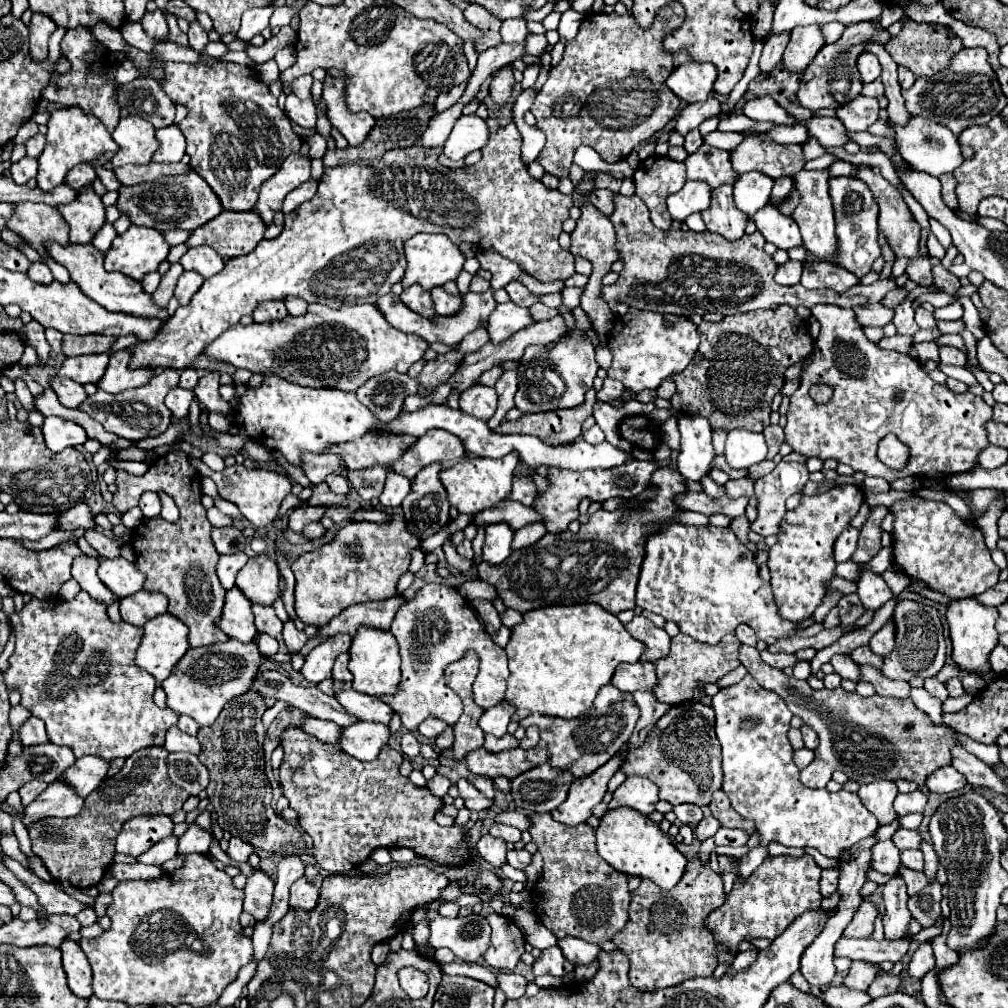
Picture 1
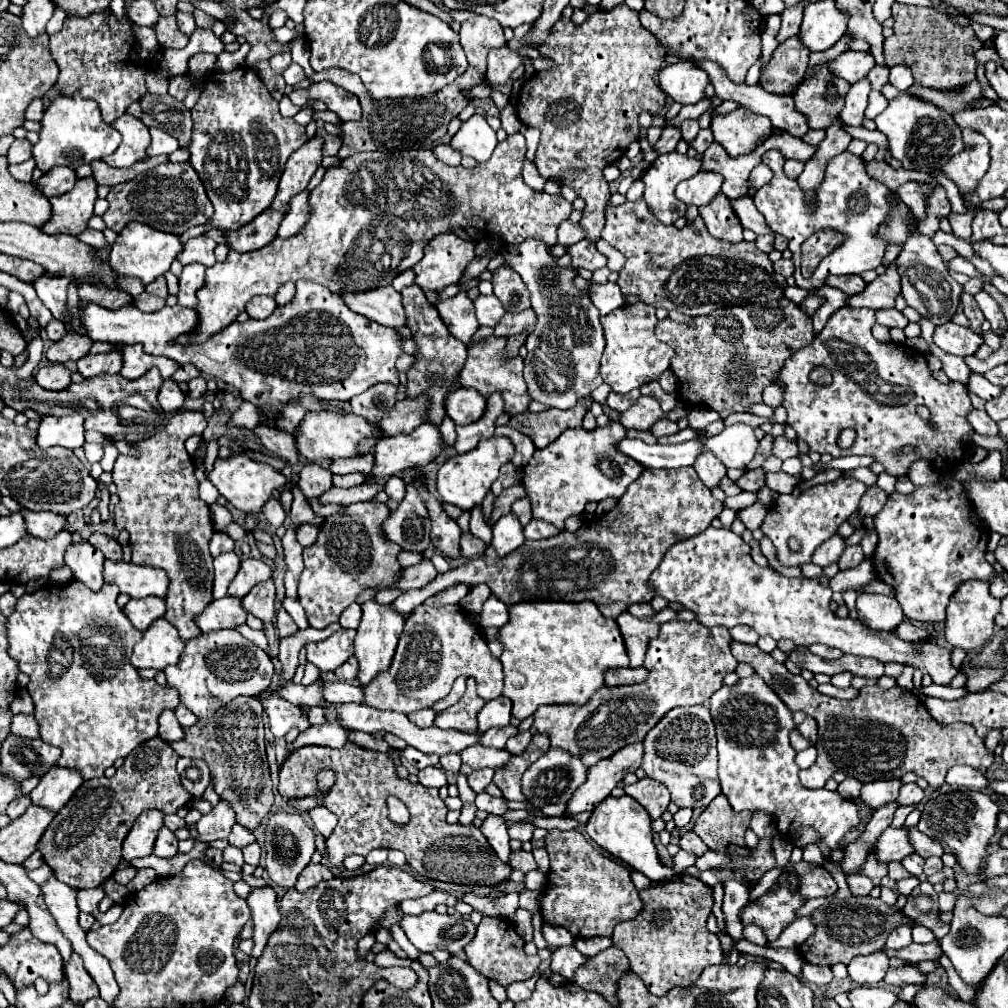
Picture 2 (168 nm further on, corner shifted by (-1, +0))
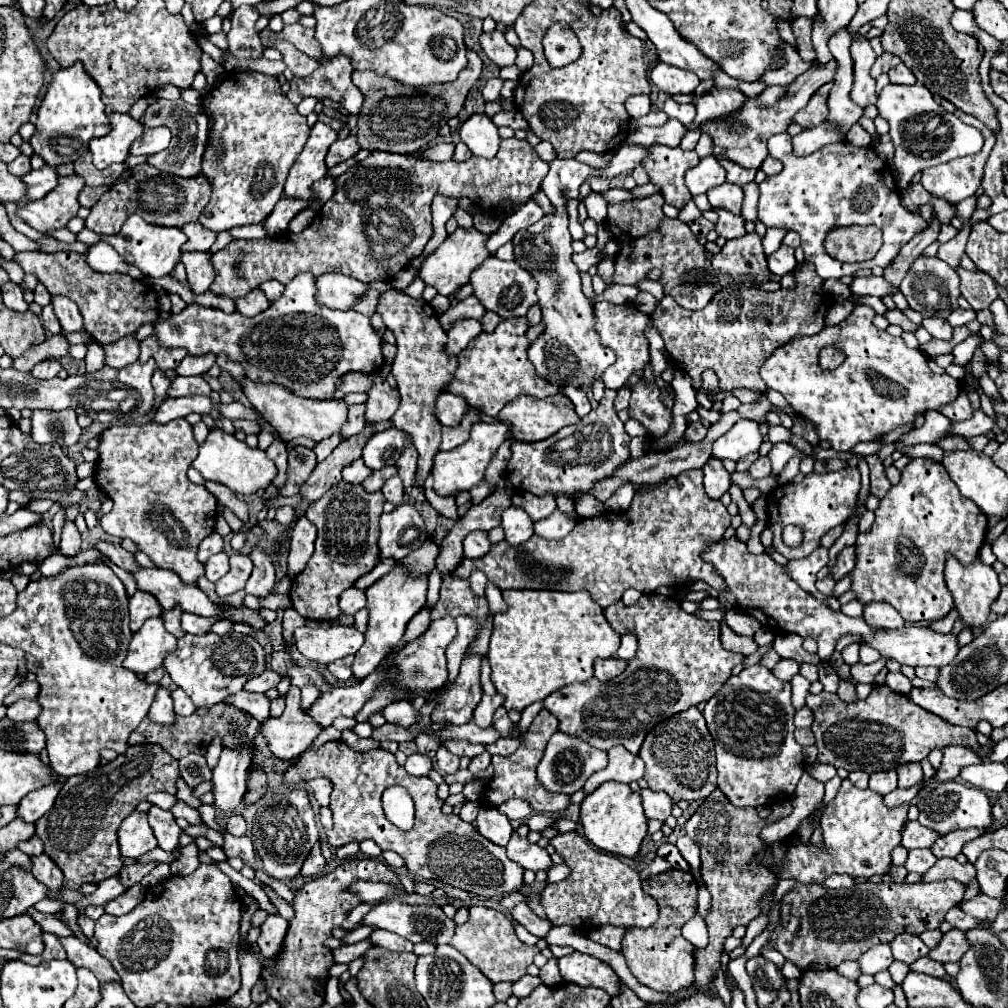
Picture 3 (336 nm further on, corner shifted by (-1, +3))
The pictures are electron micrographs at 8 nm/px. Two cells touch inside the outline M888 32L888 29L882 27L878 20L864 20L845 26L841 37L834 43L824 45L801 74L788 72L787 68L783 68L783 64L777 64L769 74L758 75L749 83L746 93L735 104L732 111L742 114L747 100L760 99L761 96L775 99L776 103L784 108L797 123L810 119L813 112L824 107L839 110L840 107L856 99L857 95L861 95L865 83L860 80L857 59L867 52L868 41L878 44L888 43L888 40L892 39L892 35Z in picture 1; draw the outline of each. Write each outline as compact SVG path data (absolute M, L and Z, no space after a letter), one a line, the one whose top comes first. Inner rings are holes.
M864 20L845 26L841 37L834 43L824 45L808 68L801 73L800 88L796 92L797 102L812 112L824 107L839 110L840 107L851 103L857 95L861 95L865 84L860 80L857 59L867 52L868 41L878 44L888 43L888 40L892 39L892 35L888 32L878 20Z
M777 64L772 72L769 72L769 74L760 74L749 83L746 93L735 104L732 111L742 114L744 104L747 100L760 99L761 96L768 96L775 99L776 103L784 108L797 123L803 123L813 116L813 112L802 107L797 102L796 92L800 88L800 82L801 74L788 72L787 68L783 68L783 64Z

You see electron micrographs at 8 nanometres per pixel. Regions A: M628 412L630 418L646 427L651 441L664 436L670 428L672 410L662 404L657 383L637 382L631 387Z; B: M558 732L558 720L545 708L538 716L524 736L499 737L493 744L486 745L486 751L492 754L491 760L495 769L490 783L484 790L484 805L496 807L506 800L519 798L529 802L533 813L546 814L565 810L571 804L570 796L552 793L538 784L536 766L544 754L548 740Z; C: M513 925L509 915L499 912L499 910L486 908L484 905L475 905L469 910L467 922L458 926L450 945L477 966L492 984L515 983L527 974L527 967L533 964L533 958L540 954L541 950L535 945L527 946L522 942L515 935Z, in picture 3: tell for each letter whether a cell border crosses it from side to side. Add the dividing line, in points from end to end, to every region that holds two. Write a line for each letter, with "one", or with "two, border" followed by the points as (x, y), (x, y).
A: one
B: two, border (520, 736), (520, 742), (512, 753), (506, 756), (498, 753), (492, 755)
C: one

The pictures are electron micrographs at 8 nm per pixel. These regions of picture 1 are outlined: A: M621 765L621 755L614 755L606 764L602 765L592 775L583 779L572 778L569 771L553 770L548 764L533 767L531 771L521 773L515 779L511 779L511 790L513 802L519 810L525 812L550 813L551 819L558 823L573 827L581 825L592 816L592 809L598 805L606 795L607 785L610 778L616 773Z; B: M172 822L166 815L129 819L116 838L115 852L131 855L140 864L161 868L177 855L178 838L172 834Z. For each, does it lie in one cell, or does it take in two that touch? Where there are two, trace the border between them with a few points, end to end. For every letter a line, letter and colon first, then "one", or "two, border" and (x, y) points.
A: two, border (573, 778), (566, 797), (549, 812)
B: two, border (172, 836), (169, 835), (161, 838), (134, 857)

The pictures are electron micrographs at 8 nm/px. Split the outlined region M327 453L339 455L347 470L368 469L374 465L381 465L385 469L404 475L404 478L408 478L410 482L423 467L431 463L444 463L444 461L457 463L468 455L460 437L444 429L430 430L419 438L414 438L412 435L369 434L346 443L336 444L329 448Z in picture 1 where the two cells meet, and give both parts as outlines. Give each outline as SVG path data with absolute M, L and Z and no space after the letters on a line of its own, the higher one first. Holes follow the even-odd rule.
M433 429L417 438L416 443L396 460L391 470L404 475L404 478L408 478L411 482L423 467L431 463L444 463L444 461L457 463L465 459L466 455L468 452L465 451L460 437L444 429Z
M369 434L359 439L336 444L327 453L339 455L347 470L372 468L374 465L384 466L391 470L400 456L416 443L412 435L379 435Z

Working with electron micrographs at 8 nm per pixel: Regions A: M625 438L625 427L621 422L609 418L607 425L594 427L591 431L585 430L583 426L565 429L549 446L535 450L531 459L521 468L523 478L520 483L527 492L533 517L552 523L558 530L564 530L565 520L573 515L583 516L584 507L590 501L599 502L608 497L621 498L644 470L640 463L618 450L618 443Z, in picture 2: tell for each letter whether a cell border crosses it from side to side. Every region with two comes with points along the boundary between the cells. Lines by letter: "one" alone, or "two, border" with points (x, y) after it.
A: one

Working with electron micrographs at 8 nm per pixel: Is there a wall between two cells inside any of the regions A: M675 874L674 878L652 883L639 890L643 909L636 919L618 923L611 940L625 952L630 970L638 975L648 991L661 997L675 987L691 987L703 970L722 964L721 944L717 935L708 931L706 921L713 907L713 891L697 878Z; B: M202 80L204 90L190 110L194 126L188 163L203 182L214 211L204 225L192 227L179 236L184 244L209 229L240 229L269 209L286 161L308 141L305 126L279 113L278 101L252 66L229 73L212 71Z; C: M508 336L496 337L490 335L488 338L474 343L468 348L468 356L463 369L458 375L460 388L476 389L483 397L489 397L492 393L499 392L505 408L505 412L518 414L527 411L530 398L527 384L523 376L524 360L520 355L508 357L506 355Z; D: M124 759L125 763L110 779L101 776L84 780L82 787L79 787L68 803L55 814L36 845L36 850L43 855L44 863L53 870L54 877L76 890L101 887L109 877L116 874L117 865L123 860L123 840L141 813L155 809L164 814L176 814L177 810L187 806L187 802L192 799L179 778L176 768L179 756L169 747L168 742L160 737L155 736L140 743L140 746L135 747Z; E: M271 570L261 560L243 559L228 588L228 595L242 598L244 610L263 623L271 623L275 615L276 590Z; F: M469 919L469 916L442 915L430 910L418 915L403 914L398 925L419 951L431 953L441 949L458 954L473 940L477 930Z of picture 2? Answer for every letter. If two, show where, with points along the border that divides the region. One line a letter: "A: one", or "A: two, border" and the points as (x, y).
A: one
B: one
C: one
D: one
E: two, border (270, 578), (259, 582), (241, 597)
F: one

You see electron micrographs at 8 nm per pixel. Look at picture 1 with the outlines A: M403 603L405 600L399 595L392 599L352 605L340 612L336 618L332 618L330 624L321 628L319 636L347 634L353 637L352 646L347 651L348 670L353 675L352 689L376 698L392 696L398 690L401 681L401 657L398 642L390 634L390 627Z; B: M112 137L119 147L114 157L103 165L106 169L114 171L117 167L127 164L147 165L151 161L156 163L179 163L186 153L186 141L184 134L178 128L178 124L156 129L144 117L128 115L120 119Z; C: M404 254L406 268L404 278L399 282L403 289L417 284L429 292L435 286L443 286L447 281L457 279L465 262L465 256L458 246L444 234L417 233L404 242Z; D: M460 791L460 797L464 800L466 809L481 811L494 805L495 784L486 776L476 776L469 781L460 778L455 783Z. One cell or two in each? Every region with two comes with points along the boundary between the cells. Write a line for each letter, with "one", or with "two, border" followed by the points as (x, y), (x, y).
A: two, border (389, 630), (360, 626), (353, 638)
B: two, border (156, 129), (154, 133), (159, 146), (153, 152), (152, 160)
C: one
D: two, border (468, 781), (480, 790), (492, 800)

